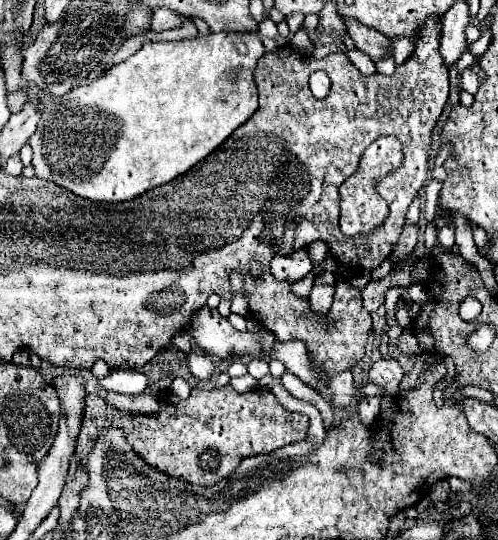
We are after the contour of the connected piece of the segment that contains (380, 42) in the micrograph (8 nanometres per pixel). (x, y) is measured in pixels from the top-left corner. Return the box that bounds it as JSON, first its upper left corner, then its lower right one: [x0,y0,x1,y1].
[341,18,391,62]

